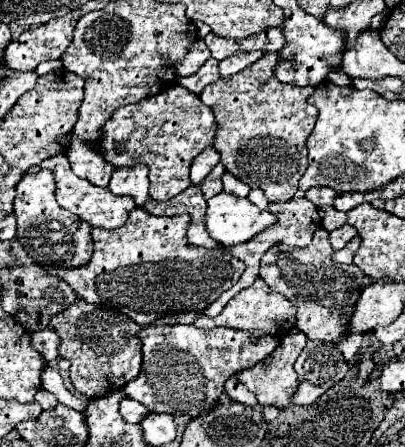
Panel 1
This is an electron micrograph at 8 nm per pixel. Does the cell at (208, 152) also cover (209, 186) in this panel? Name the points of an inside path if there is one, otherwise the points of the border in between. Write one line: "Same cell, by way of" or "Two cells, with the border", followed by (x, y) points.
Two cells, with the border (197, 186), (213, 170), (213, 167), (215, 167), (215, 165), (218, 165), (220, 162)

